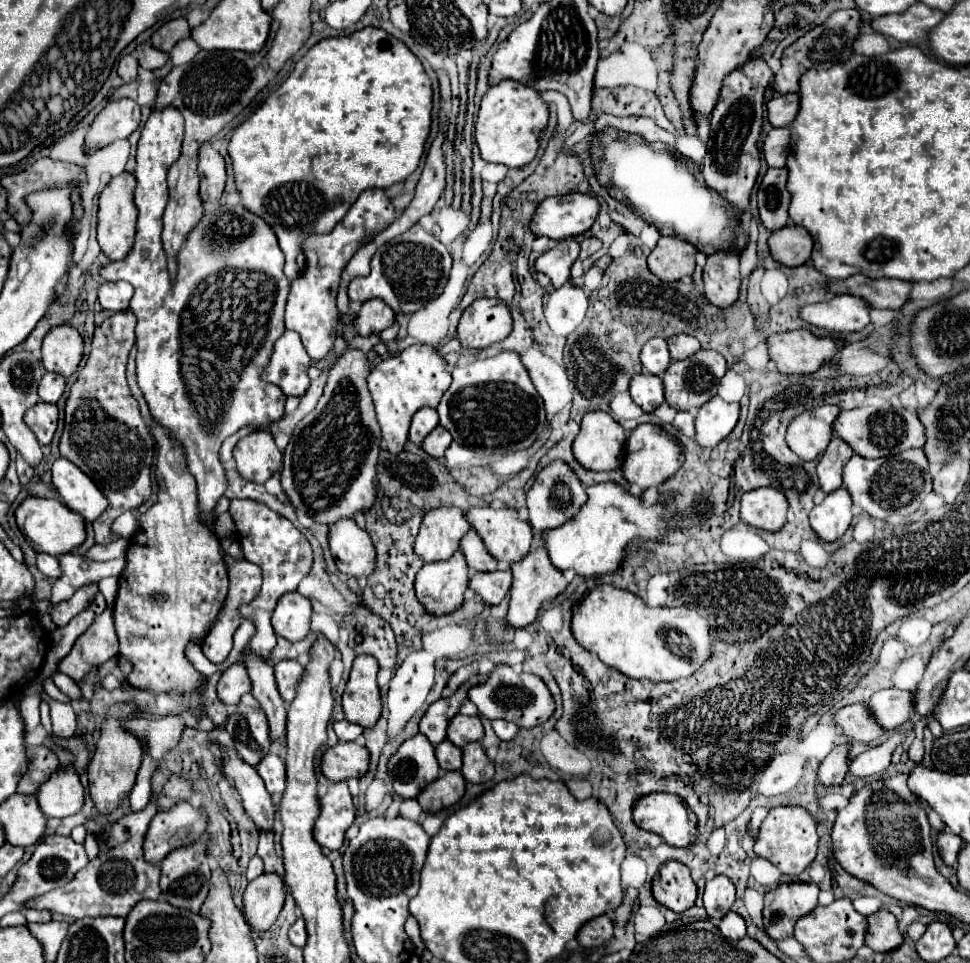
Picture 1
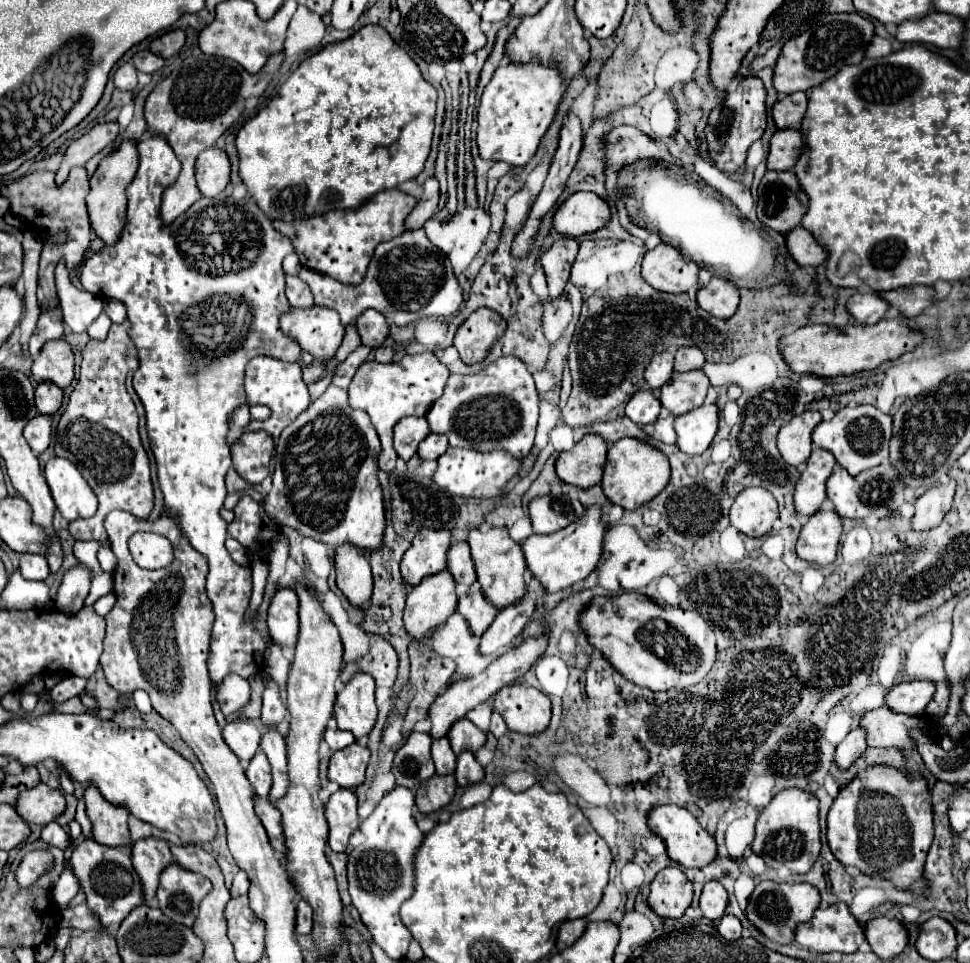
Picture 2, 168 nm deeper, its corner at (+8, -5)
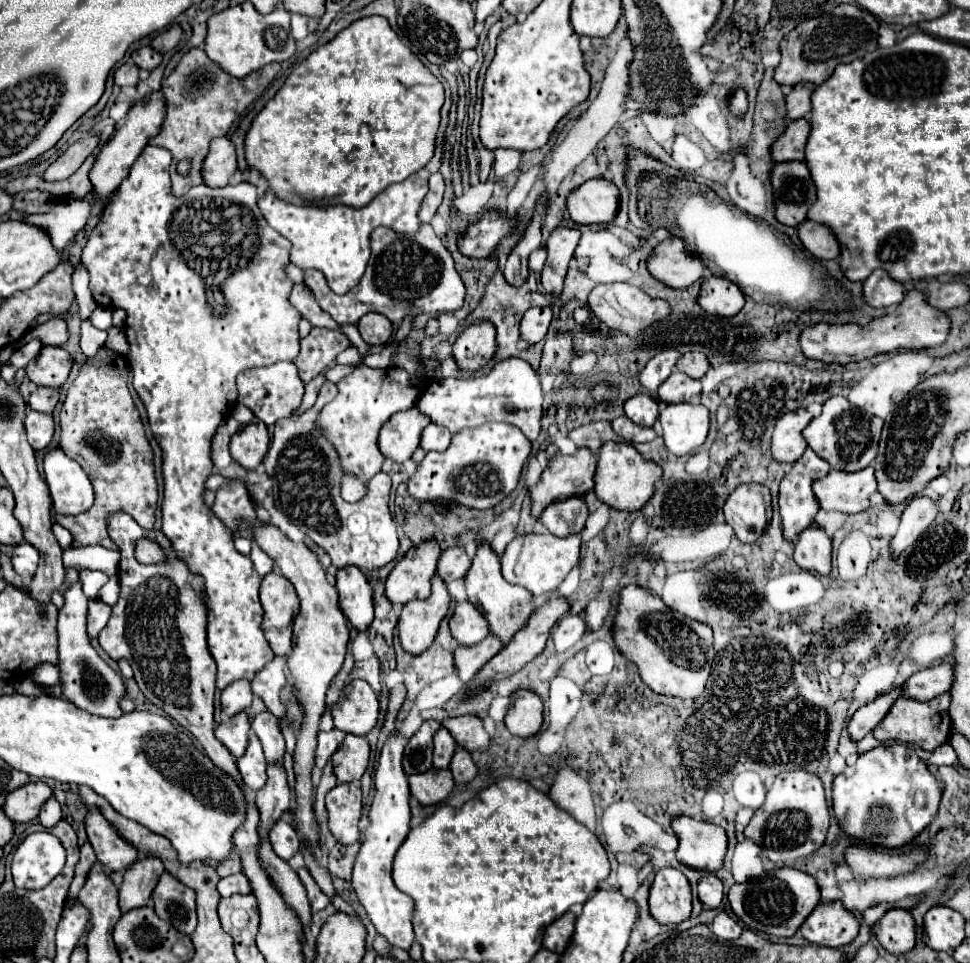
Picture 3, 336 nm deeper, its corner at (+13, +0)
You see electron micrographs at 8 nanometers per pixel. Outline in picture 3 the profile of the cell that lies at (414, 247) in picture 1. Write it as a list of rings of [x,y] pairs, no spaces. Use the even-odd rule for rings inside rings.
[[[421,223],[417,233],[395,233],[387,227],[377,227],[371,233],[371,259],[359,285],[343,297],[335,295],[325,275],[307,269],[305,285],[313,291],[319,307],[327,311],[337,323],[357,323],[365,313],[383,313],[391,323],[401,325],[407,315],[419,313],[453,313],[463,307],[465,285],[455,271],[451,253],[445,249],[433,227]]]

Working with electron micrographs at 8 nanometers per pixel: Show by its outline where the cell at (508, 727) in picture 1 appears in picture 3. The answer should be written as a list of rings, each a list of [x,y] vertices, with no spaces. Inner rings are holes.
[[[495,697],[495,699],[491,701],[491,707],[489,707],[489,717],[491,717],[495,723],[503,721],[503,717],[505,717],[505,713],[507,713],[507,707],[509,707],[509,697]]]

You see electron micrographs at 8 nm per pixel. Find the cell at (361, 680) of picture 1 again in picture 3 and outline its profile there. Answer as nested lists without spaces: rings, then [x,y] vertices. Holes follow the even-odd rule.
[[[351,681],[345,685],[331,713],[337,729],[353,735],[367,735],[377,723],[379,701],[367,681]]]

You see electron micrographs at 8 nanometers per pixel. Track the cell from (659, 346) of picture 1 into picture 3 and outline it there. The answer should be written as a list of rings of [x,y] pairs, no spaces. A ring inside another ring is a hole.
[[[665,349],[665,351],[657,353],[657,355],[647,363],[647,367],[641,371],[641,375],[639,375],[641,385],[643,385],[647,391],[651,391],[651,393],[657,391],[659,385],[671,375],[677,359],[679,359],[679,353],[677,353],[675,349]]]

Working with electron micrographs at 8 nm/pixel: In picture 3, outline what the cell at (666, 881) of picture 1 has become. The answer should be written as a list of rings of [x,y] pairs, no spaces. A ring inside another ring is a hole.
[[[671,867],[655,873],[649,891],[649,911],[661,925],[679,925],[691,913],[691,885],[687,877]]]

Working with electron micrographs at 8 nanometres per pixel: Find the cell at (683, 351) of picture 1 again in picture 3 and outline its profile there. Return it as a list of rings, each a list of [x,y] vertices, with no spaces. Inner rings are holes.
[[[691,351],[691,353],[683,353],[683,355],[679,357],[677,369],[683,371],[683,373],[687,373],[687,375],[693,377],[693,379],[701,379],[701,377],[707,373],[707,369],[709,369],[709,361],[707,361],[705,353],[695,353],[695,351]]]

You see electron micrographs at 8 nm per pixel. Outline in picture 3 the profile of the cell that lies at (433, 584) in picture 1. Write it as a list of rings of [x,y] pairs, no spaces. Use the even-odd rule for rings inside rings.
[[[435,575],[431,579],[433,593],[429,599],[411,599],[399,617],[399,639],[405,651],[423,653],[435,639],[441,619],[449,611],[449,593],[445,581]]]

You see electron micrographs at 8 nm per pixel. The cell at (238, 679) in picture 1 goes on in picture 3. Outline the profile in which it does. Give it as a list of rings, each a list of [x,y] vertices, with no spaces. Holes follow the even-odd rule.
[[[235,681],[235,685],[227,685],[227,689],[221,691],[221,709],[225,715],[235,715],[239,711],[245,711],[251,705],[251,699],[251,683]]]

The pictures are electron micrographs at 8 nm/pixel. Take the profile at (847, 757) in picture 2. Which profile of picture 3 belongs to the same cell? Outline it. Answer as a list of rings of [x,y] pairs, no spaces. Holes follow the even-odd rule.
[[[901,687],[877,697],[875,701],[871,701],[869,705],[863,705],[861,709],[855,711],[855,715],[851,717],[849,725],[847,725],[847,731],[849,731],[849,737],[853,741],[861,741],[869,731],[873,731],[873,727],[887,715],[889,707],[893,705],[893,701],[901,695]]]

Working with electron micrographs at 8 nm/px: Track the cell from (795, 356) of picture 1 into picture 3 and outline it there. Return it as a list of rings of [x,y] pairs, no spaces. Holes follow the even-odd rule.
[[[909,291],[907,297],[897,305],[897,309],[889,311],[883,317],[873,319],[869,325],[815,323],[801,331],[799,345],[801,345],[801,353],[807,359],[847,365],[847,363],[871,359],[879,353],[891,353],[897,349],[937,347],[947,339],[947,333],[949,333],[949,317],[943,311],[929,307],[921,291]]]

